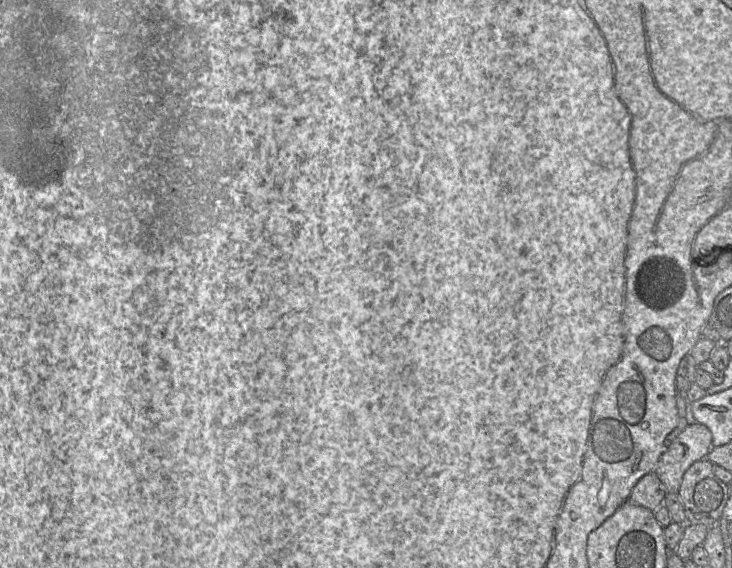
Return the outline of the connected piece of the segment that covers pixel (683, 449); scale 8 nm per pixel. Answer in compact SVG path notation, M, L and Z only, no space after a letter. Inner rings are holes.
M702 424L688 425L661 455L654 473L667 493L677 493L685 471L696 461L707 458L712 433Z

